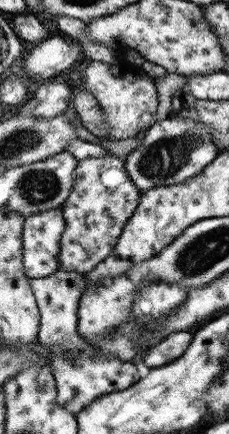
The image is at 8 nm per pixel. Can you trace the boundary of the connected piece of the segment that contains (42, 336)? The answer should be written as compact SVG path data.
M56 271L44 278L30 279L37 307L41 314L37 340L42 347L50 347L50 363L57 389L57 403L75 417L96 398L120 392L134 386L140 376L136 366L118 358L94 354L77 331L78 305L85 291L85 275L79 272Z

